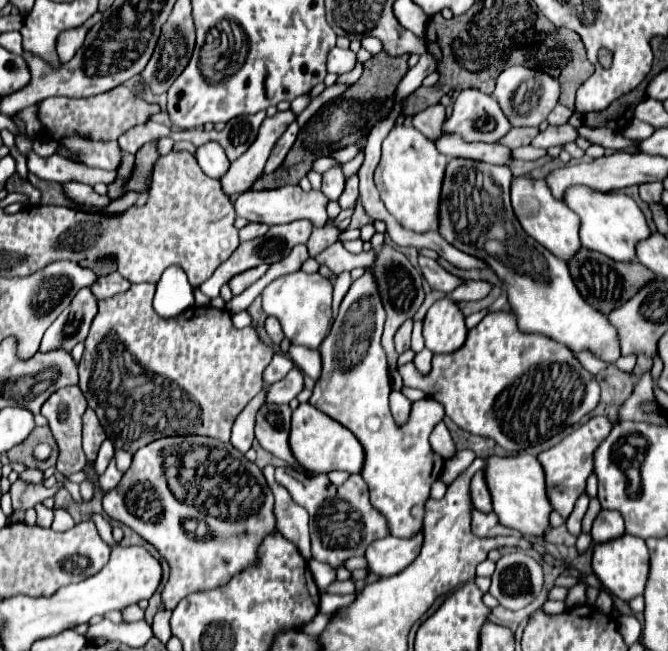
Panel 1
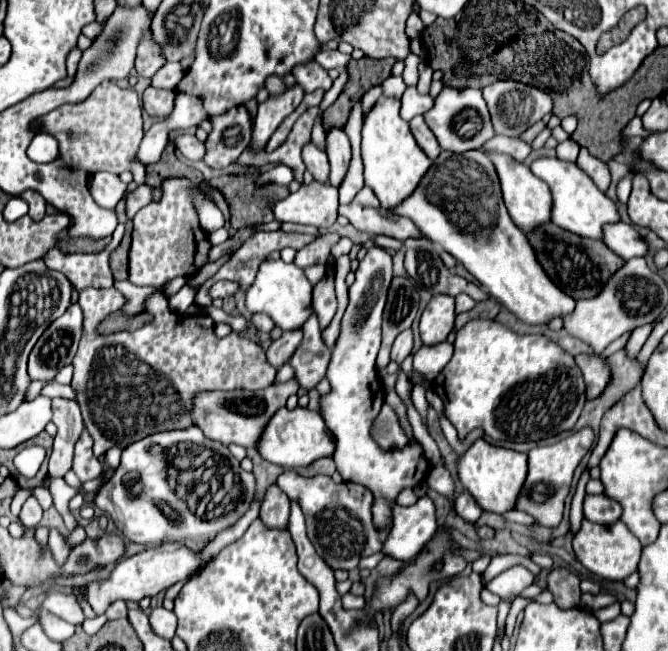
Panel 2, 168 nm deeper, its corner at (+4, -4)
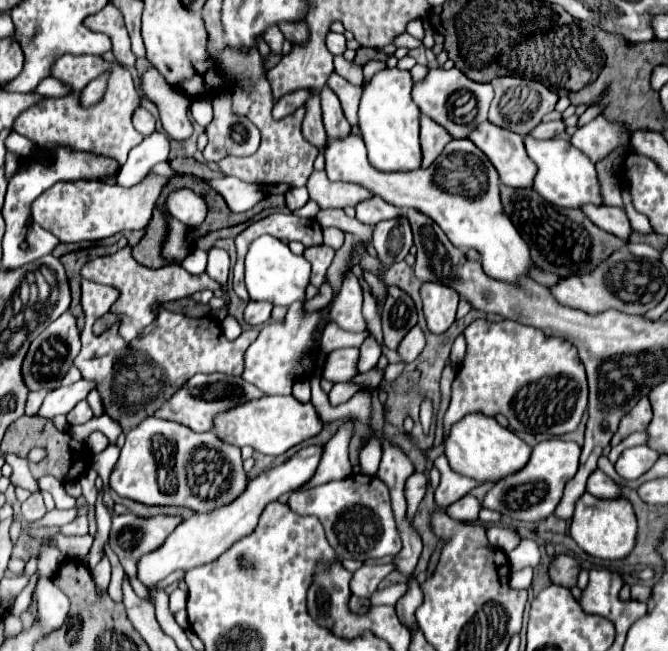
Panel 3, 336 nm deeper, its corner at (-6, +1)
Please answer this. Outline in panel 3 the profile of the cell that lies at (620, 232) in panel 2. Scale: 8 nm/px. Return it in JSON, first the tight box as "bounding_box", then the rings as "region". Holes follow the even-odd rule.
{"bounding_box":[583,203,633,241],"region":[[[585,203],[583,207],[583,213],[595,223],[599,225],[599,229],[607,231],[607,233],[613,233],[625,241],[629,241],[629,235],[633,233],[631,227],[629,227],[629,221],[627,221],[627,215],[623,209],[619,207],[609,207],[609,205],[593,205],[593,203]]]}

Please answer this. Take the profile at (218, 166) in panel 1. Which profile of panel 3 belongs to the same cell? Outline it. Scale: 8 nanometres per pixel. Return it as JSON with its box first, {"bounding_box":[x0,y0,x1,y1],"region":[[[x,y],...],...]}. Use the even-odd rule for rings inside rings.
{"bounding_box":[139,67,193,141],"region":[[[155,67],[145,69],[145,73],[139,77],[139,87],[141,93],[159,109],[159,119],[163,123],[163,129],[175,141],[189,139],[193,133],[191,121],[187,119],[191,101],[181,93],[177,93]]]}

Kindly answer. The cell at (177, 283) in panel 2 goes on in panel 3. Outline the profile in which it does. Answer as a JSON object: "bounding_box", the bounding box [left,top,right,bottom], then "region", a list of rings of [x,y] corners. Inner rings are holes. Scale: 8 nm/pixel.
{"bounding_box":[181,249,207,275],"region":[[[193,249],[187,257],[185,257],[185,261],[181,263],[189,273],[193,273],[193,275],[199,275],[199,273],[203,273],[205,271],[205,265],[207,265],[207,251],[203,251],[203,249]]]}

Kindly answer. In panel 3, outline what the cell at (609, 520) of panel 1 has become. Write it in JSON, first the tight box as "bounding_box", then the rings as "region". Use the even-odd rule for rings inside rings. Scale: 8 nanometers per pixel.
{"bounding_box":[587,469,621,497],"region":[[[595,469],[595,471],[589,475],[587,491],[593,493],[595,497],[619,497],[619,495],[621,495],[621,491],[619,491],[619,487],[615,485],[615,481],[613,481],[611,477],[607,477],[601,469]]]}

